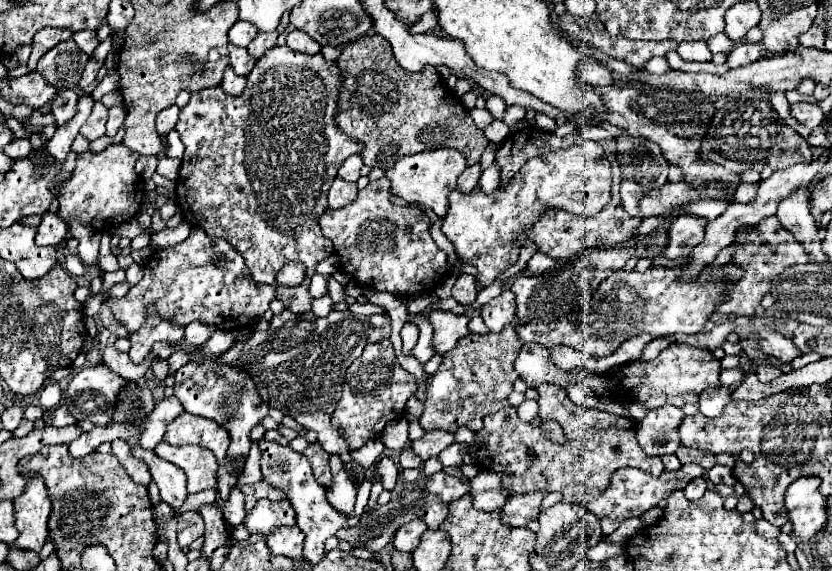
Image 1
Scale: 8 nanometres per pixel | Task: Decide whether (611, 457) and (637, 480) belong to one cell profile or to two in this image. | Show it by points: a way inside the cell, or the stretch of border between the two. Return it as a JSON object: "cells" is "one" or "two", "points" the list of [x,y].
{"cells":"two","points":[[585,506],[608,488],[612,474],[617,469],[634,467],[651,475],[660,475],[664,470]]}

